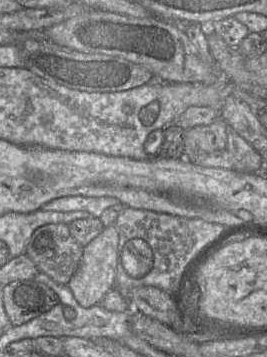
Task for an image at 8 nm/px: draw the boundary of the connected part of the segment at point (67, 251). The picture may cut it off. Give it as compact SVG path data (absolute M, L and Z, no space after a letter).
M56 223L43 225L33 232L26 254L39 272L68 285L79 266L83 248L71 235L68 224Z

